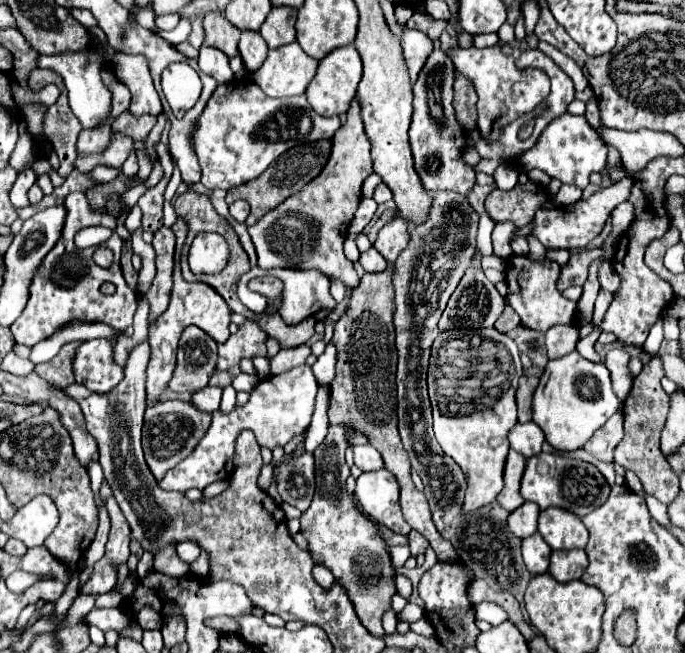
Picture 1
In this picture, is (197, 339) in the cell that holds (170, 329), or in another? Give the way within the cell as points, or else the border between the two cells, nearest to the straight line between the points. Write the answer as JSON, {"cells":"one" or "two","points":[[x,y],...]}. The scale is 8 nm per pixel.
{"cells":"two","points":[[174,373],[177,363],[178,343],[180,342],[183,330],[187,326],[198,326],[201,330],[207,332],[211,338],[214,338],[218,344]]}

